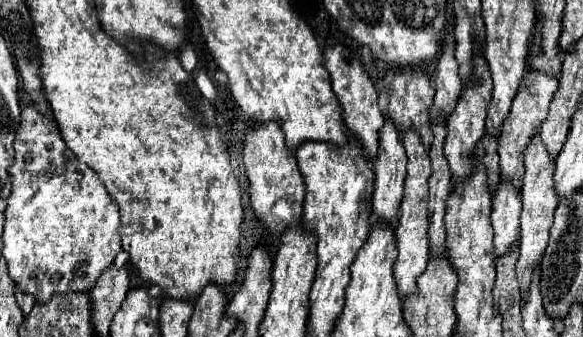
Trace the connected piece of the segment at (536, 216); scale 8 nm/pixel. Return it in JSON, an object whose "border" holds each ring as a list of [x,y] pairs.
{"border":[[[535,133],[525,149],[525,175],[523,175],[523,187],[521,187],[521,199],[523,199],[523,211],[521,211],[521,257],[517,261],[517,279],[521,283],[521,295],[525,297],[529,291],[529,281],[533,275],[535,265],[541,261],[547,241],[549,241],[549,229],[553,225],[553,213],[557,207],[557,193],[553,193],[553,165],[555,161],[549,161],[549,151],[545,149],[545,143],[541,141],[539,133]]]}

